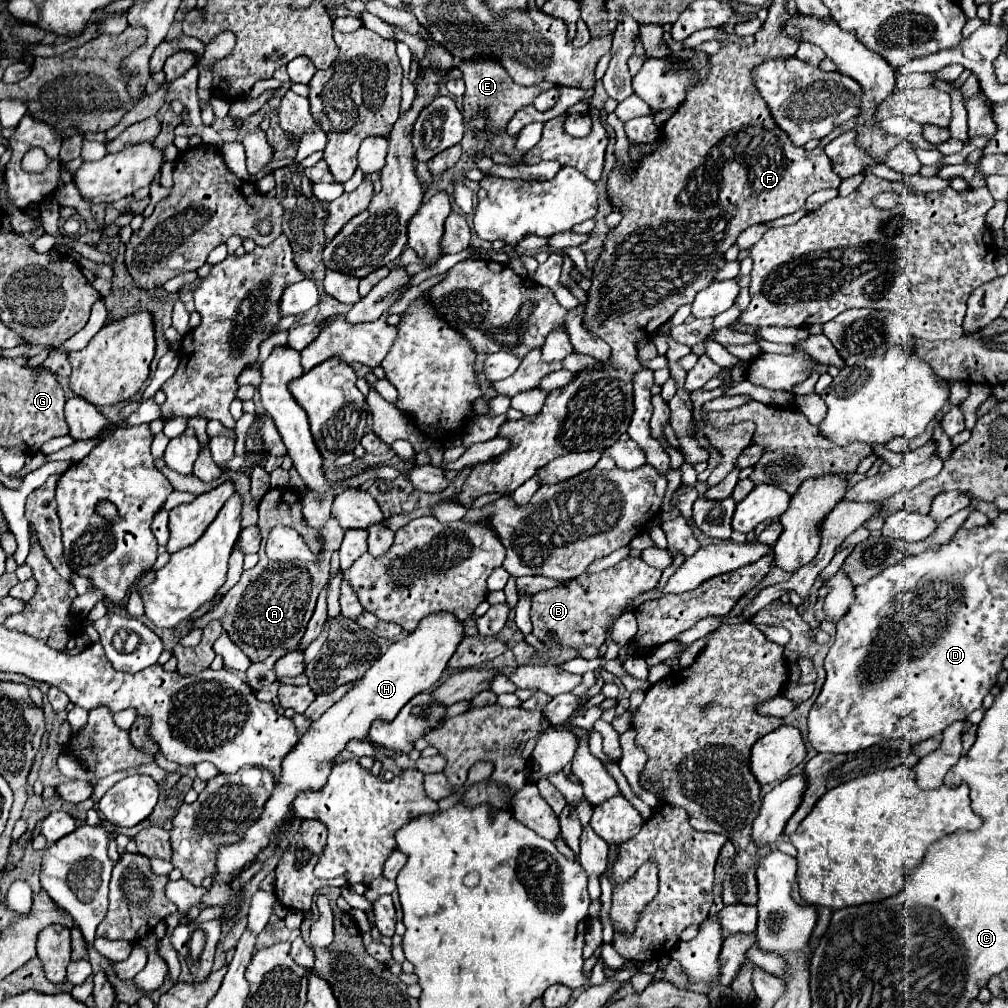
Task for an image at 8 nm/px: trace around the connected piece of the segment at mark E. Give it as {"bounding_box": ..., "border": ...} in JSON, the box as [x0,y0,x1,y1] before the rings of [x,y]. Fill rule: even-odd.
{"bounding_box":[461,58,551,130],"border":[[[489,58],[477,60],[477,62],[461,62],[461,72],[463,72],[465,86],[467,86],[465,114],[473,116],[473,114],[477,114],[477,110],[481,110],[483,116],[485,116],[485,122],[495,130],[503,130],[519,108],[523,108],[527,104],[533,104],[533,100],[541,92],[551,88],[551,84],[547,84],[547,82],[537,84],[537,86],[529,86],[529,88],[519,86],[513,80],[509,80],[509,76],[501,68],[501,64],[497,64],[495,60],[489,60]]]}

